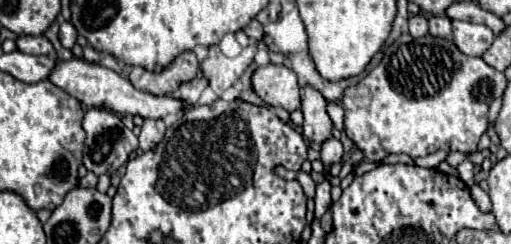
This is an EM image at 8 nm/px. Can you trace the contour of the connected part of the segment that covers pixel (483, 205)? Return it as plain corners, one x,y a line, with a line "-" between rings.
472,186
470,188
470,192
472,192
472,198
476,200
476,204
478,204
478,208
482,210
482,212
490,212
492,210
492,204
490,204
490,198
488,198
488,194
480,188
480,186

